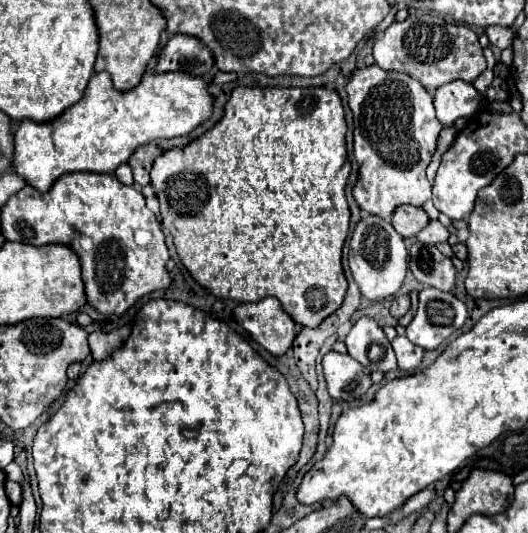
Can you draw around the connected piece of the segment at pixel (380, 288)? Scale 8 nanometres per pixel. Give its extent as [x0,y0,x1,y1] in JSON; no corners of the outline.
[349,214,407,302]

